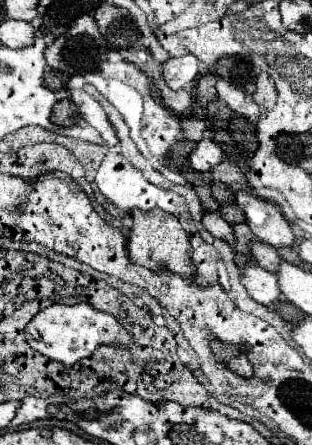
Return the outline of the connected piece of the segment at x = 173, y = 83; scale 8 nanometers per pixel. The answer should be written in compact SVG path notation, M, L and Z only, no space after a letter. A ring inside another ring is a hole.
M189 54L179 58L169 58L167 62L161 64L161 72L163 80L171 90L189 88L199 76L199 60Z

